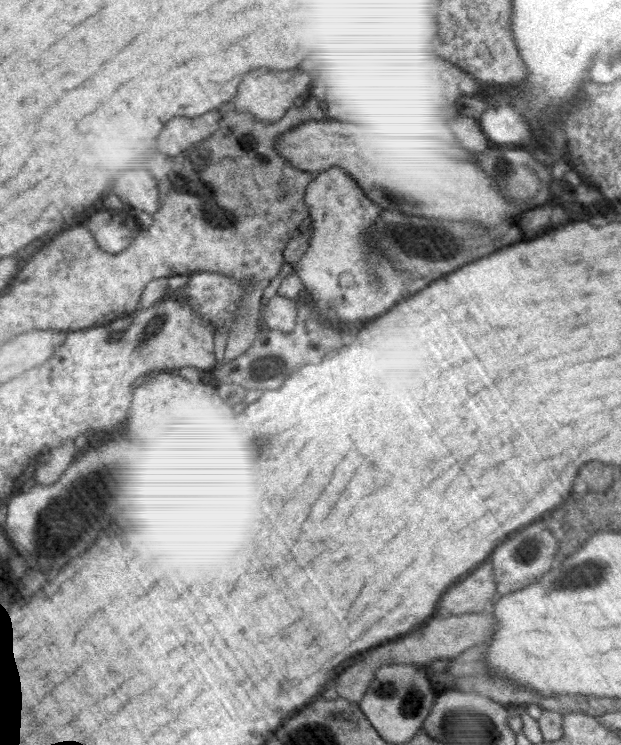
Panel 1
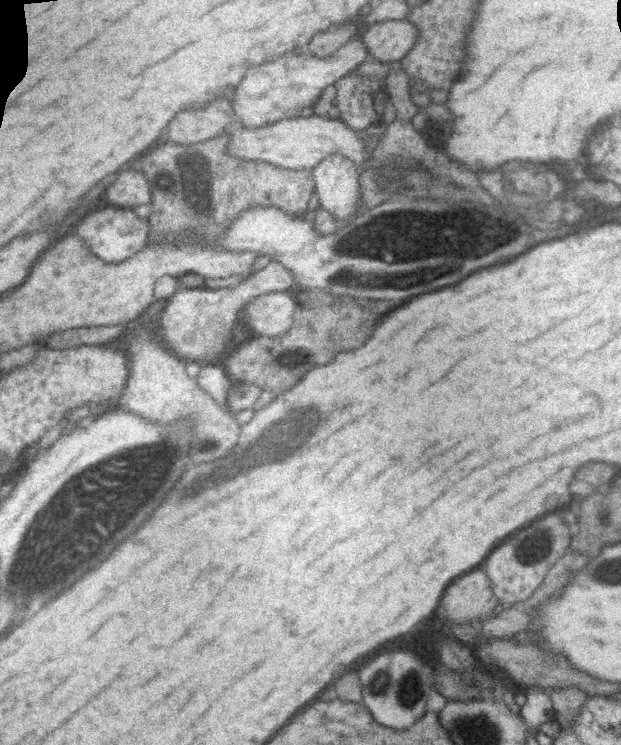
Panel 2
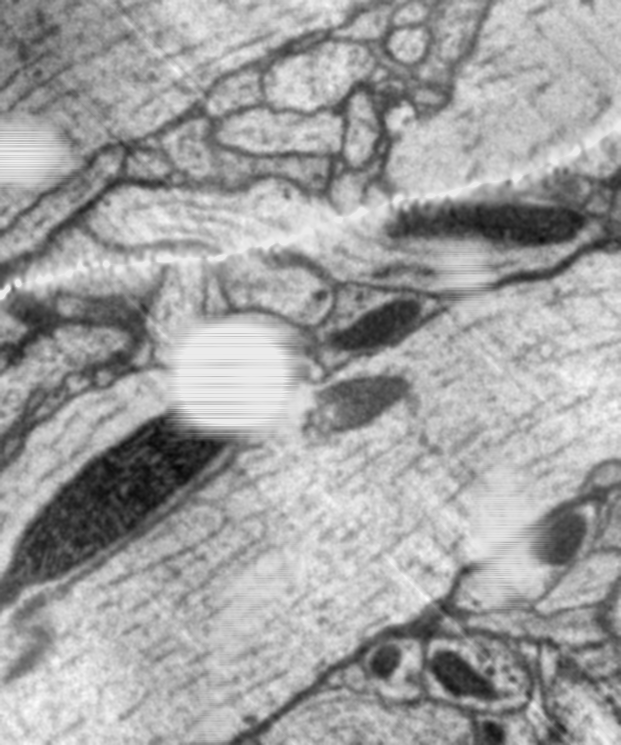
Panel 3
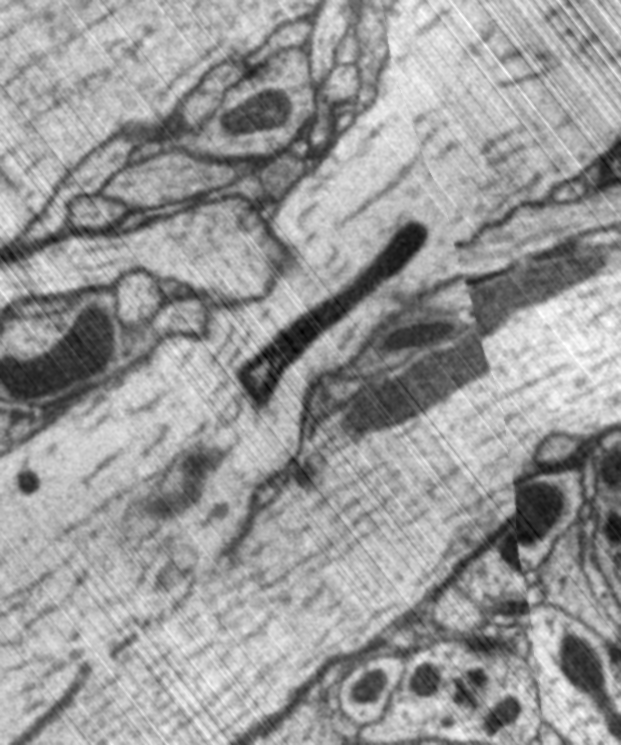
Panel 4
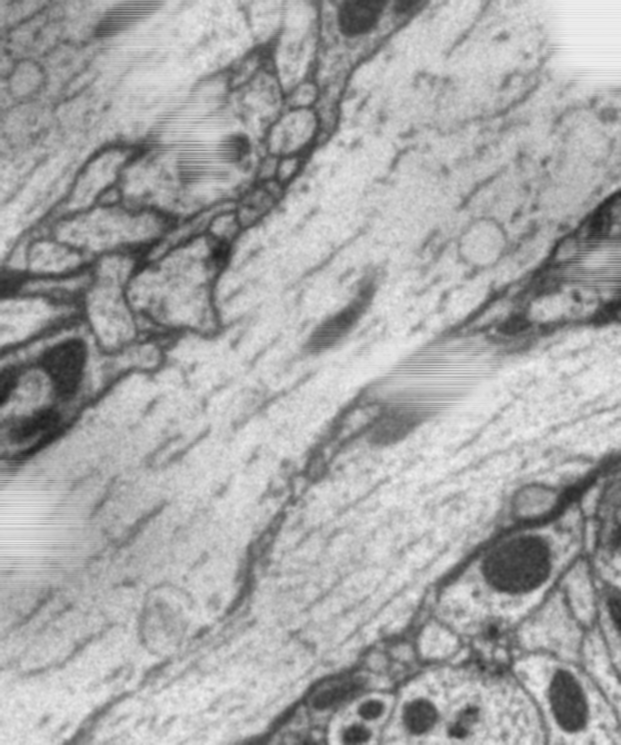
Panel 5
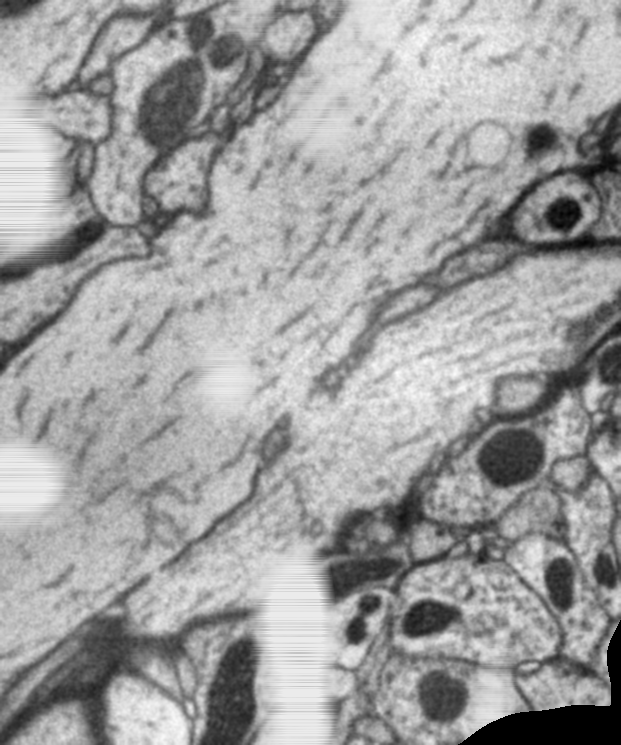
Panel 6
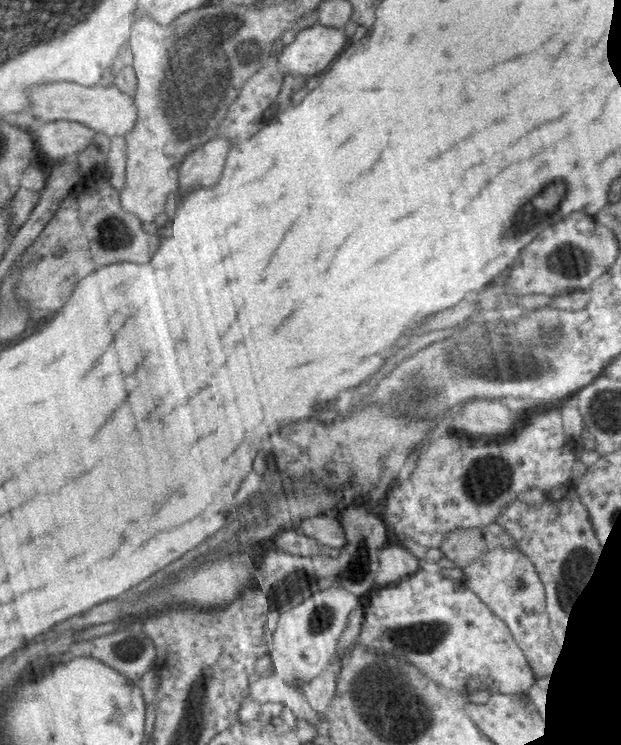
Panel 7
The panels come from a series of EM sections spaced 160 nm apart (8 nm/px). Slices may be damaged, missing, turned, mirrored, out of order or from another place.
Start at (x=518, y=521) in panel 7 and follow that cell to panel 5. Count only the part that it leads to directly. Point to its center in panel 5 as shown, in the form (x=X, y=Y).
(x=595, y=656)

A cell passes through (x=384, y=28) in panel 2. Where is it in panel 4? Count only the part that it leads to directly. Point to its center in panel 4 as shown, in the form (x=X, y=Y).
(x=344, y=81)

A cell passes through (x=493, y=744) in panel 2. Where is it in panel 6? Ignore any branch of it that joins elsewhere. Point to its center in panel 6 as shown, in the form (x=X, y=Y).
(x=560, y=693)

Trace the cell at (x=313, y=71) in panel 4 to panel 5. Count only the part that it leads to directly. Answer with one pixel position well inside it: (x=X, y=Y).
(x=295, y=53)

